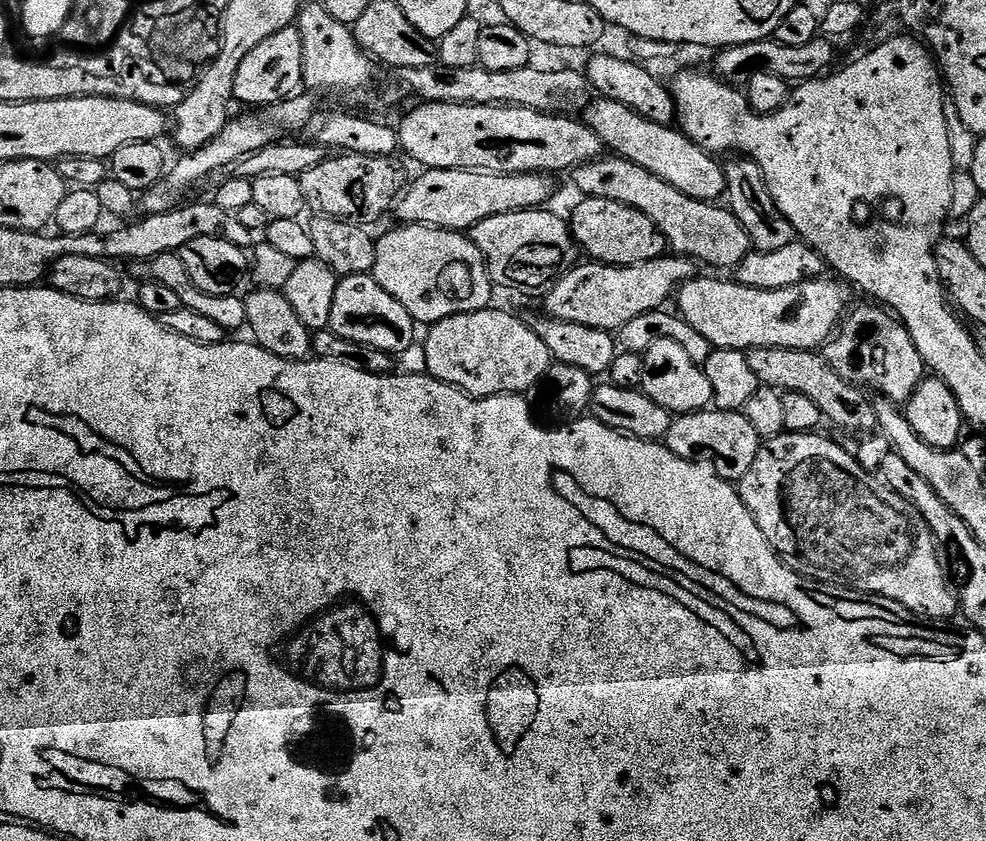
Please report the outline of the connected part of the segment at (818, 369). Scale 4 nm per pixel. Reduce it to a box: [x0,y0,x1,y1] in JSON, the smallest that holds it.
[746,348,877,434]

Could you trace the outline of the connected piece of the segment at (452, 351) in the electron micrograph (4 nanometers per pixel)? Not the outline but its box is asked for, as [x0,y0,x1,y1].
[424,307,554,398]

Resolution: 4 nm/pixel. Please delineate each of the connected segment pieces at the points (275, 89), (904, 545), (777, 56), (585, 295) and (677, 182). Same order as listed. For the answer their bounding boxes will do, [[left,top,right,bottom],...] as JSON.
[[233,27,304,106],[738,431,958,622],[714,38,836,86],[543,254,697,334],[582,98,727,202]]

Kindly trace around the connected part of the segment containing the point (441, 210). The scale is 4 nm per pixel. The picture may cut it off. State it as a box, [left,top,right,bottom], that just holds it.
[394,168,552,233]

